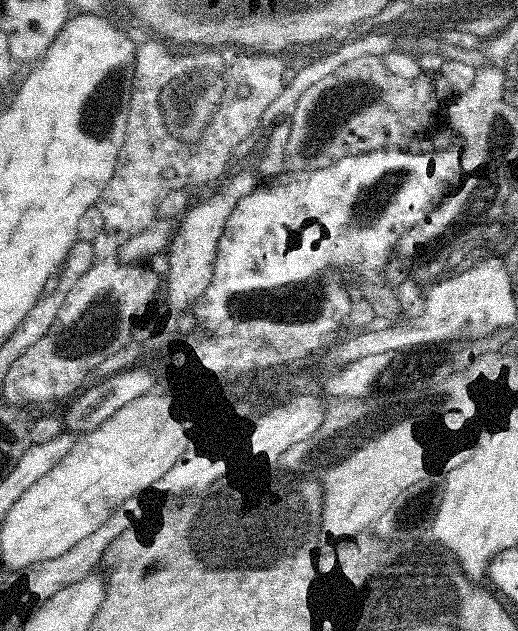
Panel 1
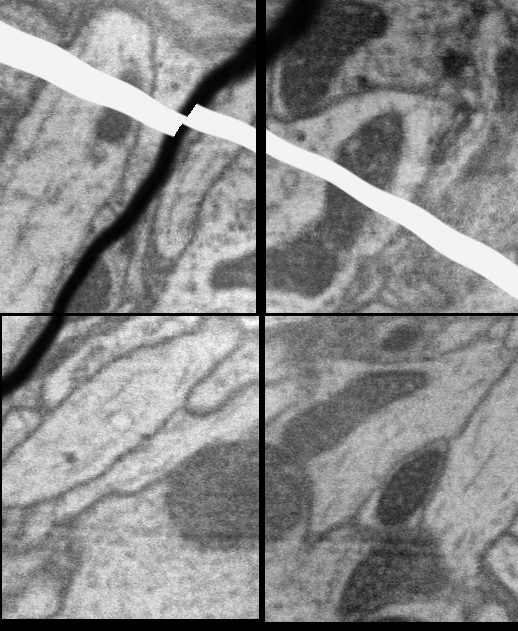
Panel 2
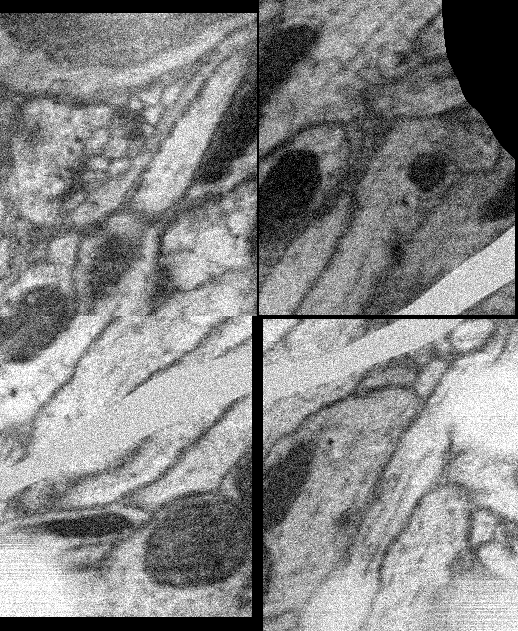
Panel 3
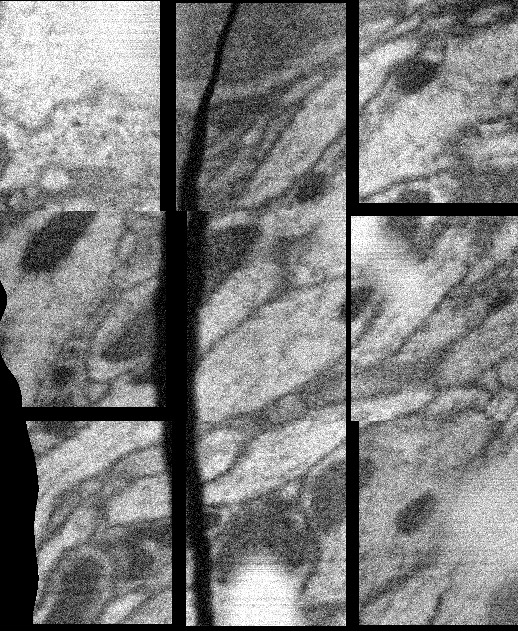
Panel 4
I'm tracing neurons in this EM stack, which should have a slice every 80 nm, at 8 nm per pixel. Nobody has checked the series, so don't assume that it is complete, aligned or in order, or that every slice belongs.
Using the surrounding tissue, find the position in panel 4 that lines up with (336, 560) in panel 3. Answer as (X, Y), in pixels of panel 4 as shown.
(407, 550)

